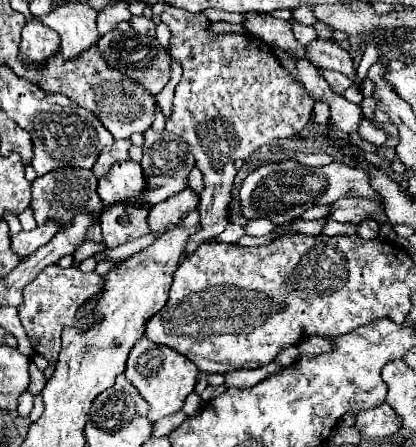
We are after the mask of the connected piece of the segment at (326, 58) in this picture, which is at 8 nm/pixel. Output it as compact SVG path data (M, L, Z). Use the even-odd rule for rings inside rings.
M316 37L306 45L306 55L314 67L330 69L356 79L356 71L352 65L352 59L346 49L342 49L338 43L330 39Z

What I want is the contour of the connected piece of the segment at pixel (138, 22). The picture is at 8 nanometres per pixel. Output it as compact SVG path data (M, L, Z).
M130 17L130 27L136 31L136 33L148 33L148 35L154 35L154 29L156 29L156 23L148 17Z

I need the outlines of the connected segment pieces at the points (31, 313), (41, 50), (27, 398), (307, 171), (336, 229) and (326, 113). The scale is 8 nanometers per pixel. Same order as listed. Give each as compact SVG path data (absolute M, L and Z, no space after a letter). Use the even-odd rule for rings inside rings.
M48 265L46 269L42 269L38 273L38 277L34 281L30 281L24 287L24 303L18 307L22 327L32 343L32 349L38 355L46 357L50 363L58 361L62 329L64 327L82 327L82 321L78 319L80 307L84 307L86 303L94 303L98 299L98 295L102 293L104 279L96 271L86 273L86 279L80 273L84 273L84 271L74 269L74 267L62 269L58 265Z
M32 17L26 21L22 29L22 43L20 43L20 55L32 63L46 61L46 57L52 57L52 53L58 51L60 35L52 31L50 27L42 25L38 17Z
M24 391L20 397L18 397L18 415L20 417L28 417L30 411L32 411L32 401L34 401L34 395L29 391Z
M284 159L280 163L266 163L258 167L244 179L238 195L242 217L246 219L264 217L278 225L298 219L306 209L314 205L328 205L342 197L380 199L380 195L370 187L368 175L358 167L350 167L338 161L324 167L306 167L294 159Z
M328 219L328 223L322 227L322 235L352 235L352 233L356 233L356 225L342 225L342 223L338 223L338 221L334 221L334 219Z
M316 101L316 107L314 107L314 115L316 115L316 127L320 127L322 123L330 121L330 109L328 109L328 103L324 101Z

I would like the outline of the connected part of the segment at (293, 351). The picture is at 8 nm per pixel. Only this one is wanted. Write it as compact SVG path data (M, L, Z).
M290 347L290 349L282 349L280 357L276 357L278 363L282 363L284 367L290 367L298 361L298 347Z

